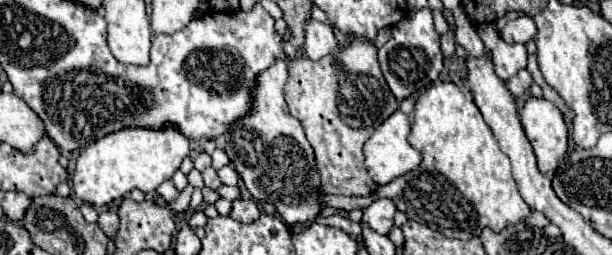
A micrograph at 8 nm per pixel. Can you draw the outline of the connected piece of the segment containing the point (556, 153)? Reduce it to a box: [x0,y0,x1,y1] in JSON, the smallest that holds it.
[520,99,568,175]

